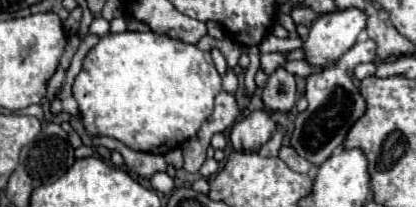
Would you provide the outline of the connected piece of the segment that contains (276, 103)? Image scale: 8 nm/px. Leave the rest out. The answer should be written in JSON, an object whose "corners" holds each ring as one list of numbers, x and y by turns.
{"corners":[[277,68,265,88,263,88,263,104,267,110,277,110,277,112,289,112,295,102,297,102,297,86,295,86,295,76,289,74,285,68]]}

